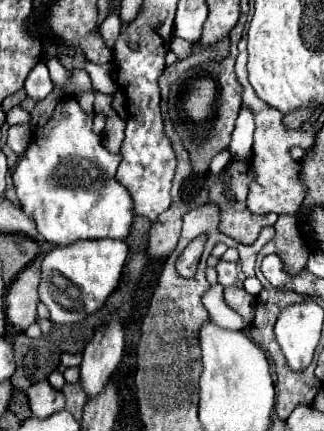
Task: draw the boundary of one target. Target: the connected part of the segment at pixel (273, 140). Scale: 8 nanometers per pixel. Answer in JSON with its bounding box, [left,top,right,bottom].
[236,34,306,214]

